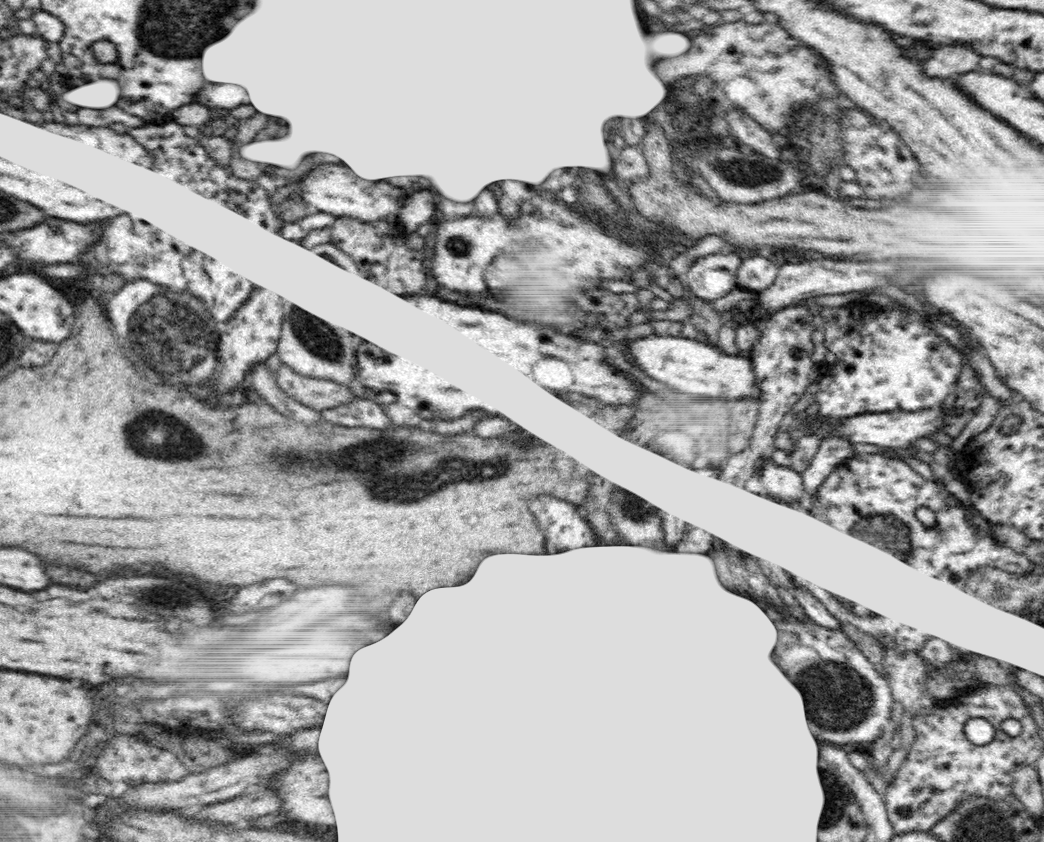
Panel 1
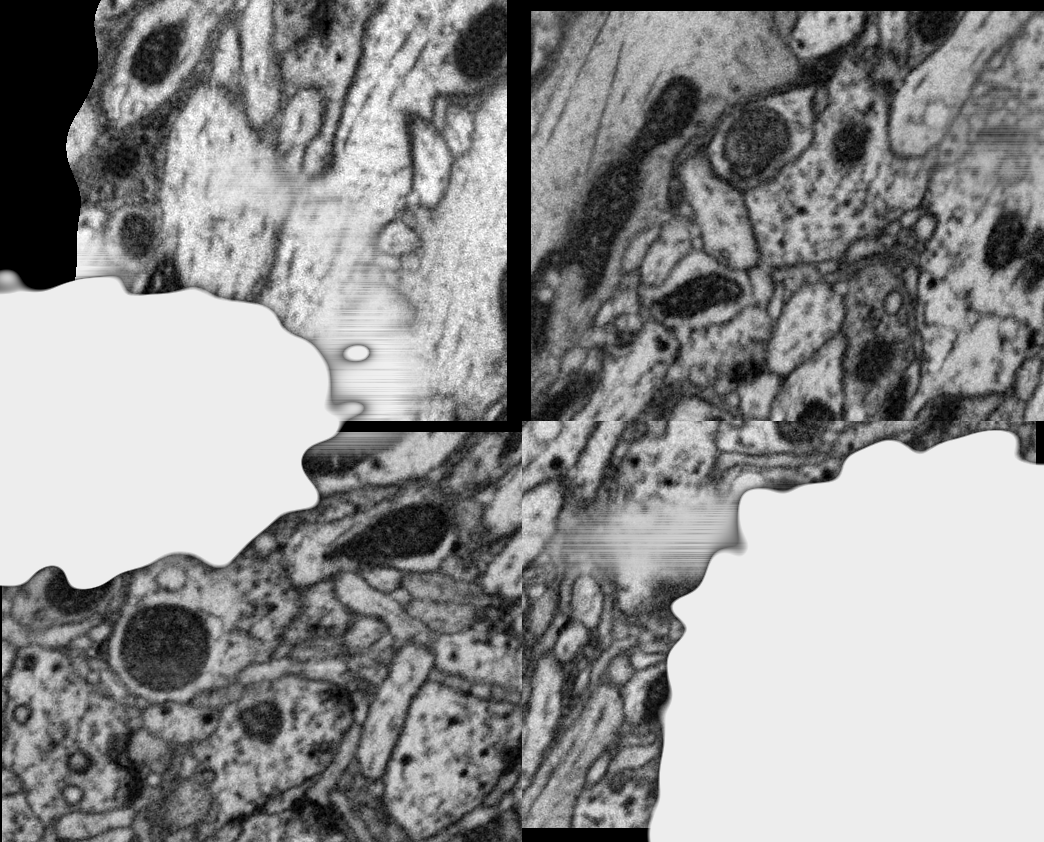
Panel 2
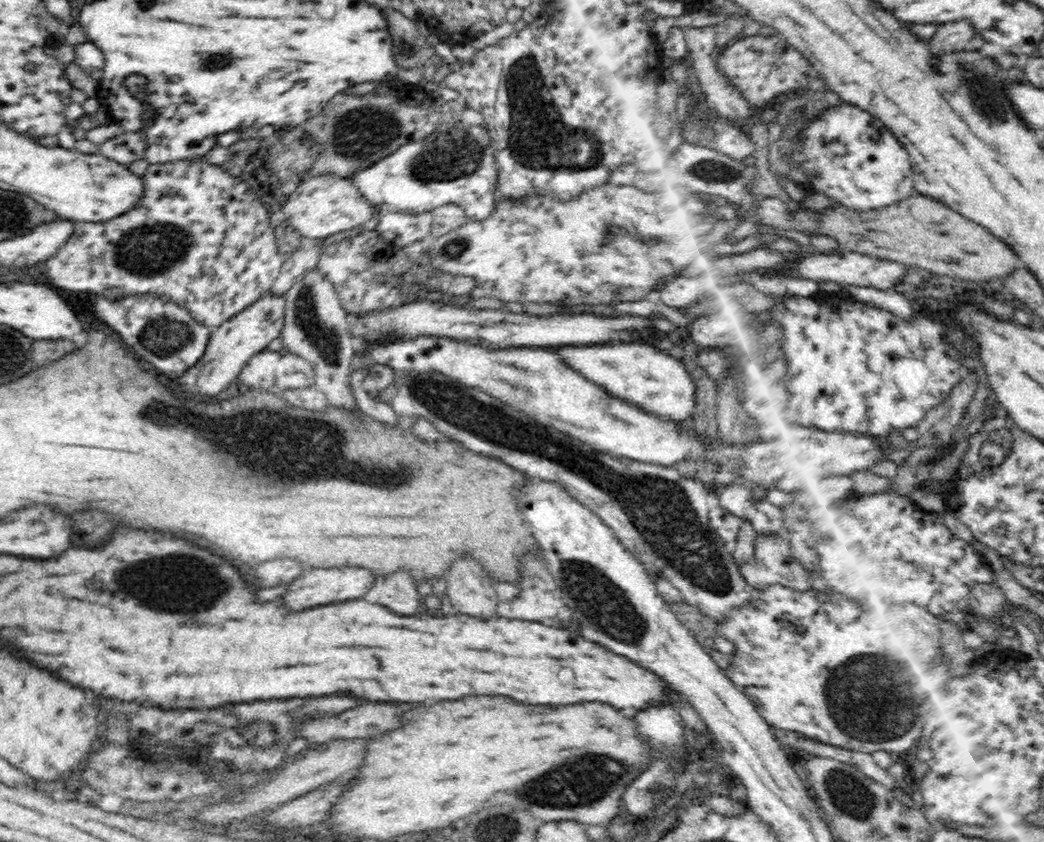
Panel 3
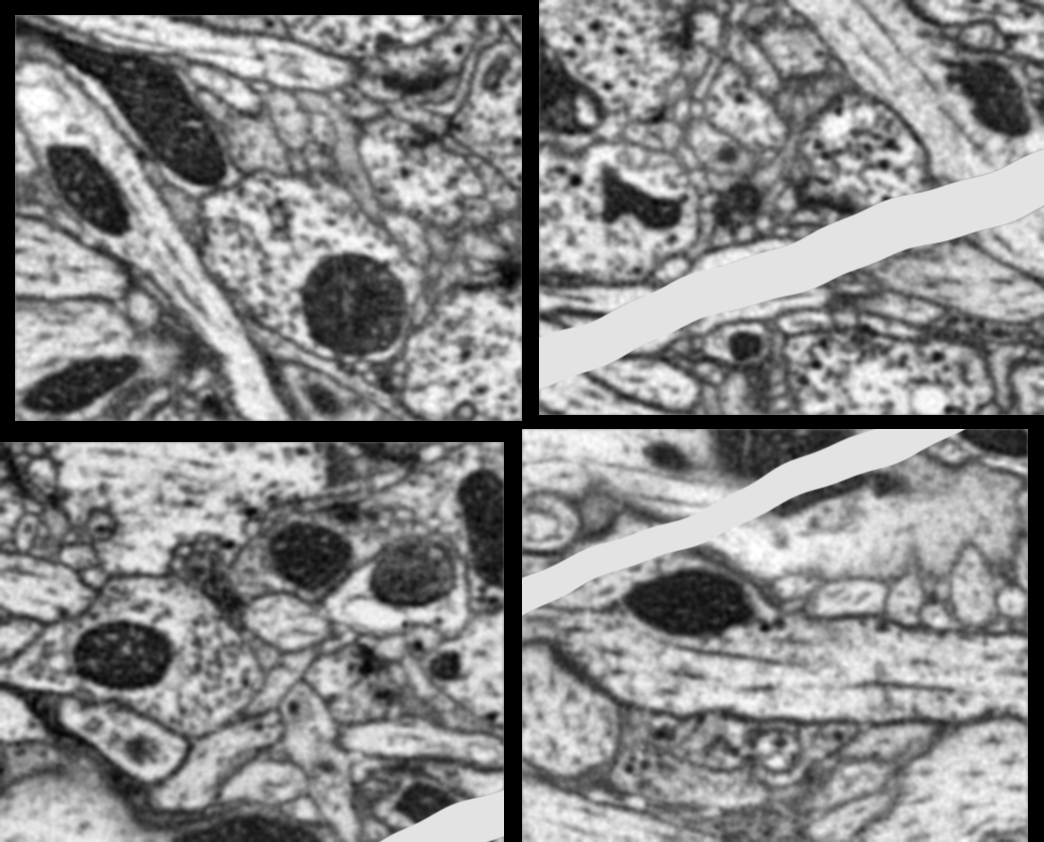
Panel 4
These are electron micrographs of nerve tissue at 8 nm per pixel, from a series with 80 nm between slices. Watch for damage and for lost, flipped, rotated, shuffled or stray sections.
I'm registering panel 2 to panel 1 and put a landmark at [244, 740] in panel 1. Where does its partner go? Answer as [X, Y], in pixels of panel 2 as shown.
[297, 61]

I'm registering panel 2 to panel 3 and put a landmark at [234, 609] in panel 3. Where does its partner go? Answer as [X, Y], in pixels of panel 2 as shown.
[436, 89]

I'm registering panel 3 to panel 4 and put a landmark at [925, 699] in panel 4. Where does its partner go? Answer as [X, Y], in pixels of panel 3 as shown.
[422, 677]

